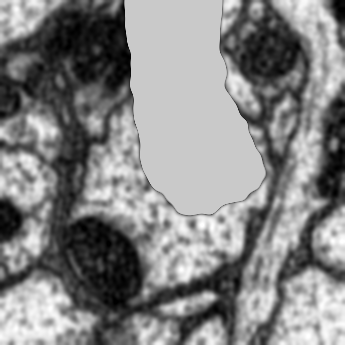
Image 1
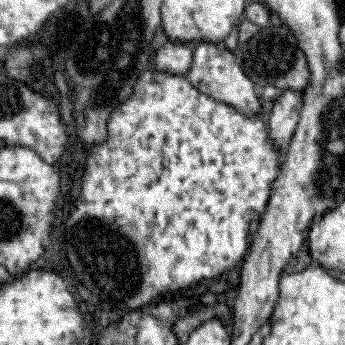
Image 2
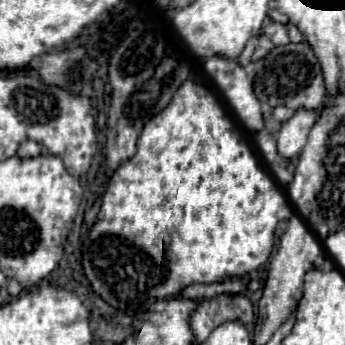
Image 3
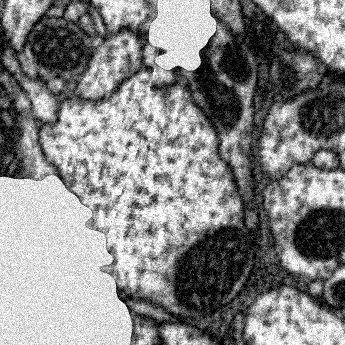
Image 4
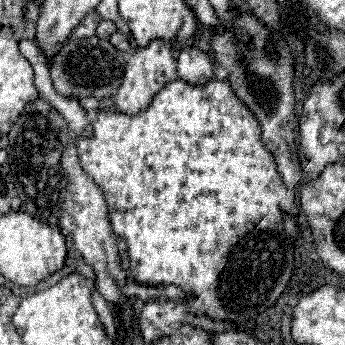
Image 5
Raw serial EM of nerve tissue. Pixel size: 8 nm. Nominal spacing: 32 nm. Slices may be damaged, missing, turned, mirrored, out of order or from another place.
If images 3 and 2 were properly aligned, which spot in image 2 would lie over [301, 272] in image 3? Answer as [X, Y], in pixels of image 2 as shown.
[275, 273]

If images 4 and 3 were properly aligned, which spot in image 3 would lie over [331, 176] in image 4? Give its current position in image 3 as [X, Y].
[20, 167]

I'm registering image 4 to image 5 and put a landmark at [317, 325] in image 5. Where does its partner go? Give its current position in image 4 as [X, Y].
[271, 326]

